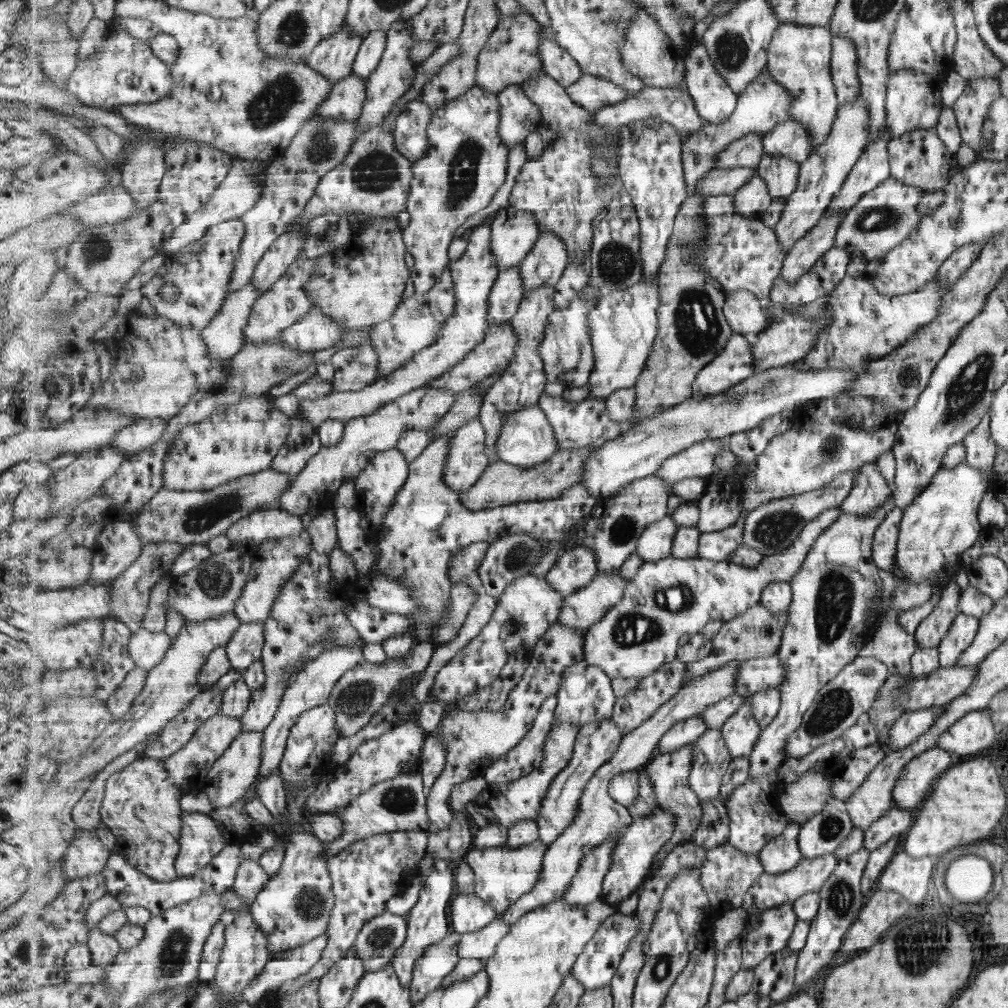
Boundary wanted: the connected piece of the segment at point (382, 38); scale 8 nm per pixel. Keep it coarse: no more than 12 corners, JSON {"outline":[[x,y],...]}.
{"outline":[[388,33],[366,35],[356,56],[355,74],[367,82],[388,46]]}

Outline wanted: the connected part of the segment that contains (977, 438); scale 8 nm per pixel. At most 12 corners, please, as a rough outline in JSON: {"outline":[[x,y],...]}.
{"outline":[[987,414],[964,436],[964,462],[988,476],[996,447]]}

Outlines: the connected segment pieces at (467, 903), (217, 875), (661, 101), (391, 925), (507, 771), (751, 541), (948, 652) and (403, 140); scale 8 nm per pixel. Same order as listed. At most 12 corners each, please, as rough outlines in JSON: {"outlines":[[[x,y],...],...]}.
{"outlines":[[[476,892],[456,894],[452,931],[479,931],[499,915]],[[224,848],[204,870],[159,882],[120,853],[103,874],[123,908],[163,911],[232,888],[268,848]],[[645,85],[601,106],[595,124],[620,128],[655,115],[686,138],[704,125],[687,90]],[[385,911],[352,948],[366,972],[383,970],[408,934],[408,919]],[[558,695],[550,696],[529,735],[483,775],[505,785],[542,765]],[[860,470],[825,488],[773,499],[743,522],[744,544],[787,550],[852,493]],[[959,613],[940,644],[939,666],[953,667],[973,641],[978,618]],[[419,97],[396,117],[401,154],[413,162],[428,154],[434,109]]]}

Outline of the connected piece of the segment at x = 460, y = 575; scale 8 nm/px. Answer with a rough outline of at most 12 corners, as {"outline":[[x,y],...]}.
{"outline":[[476,542],[450,560],[452,582],[472,587],[478,596],[480,577],[491,543]]}

